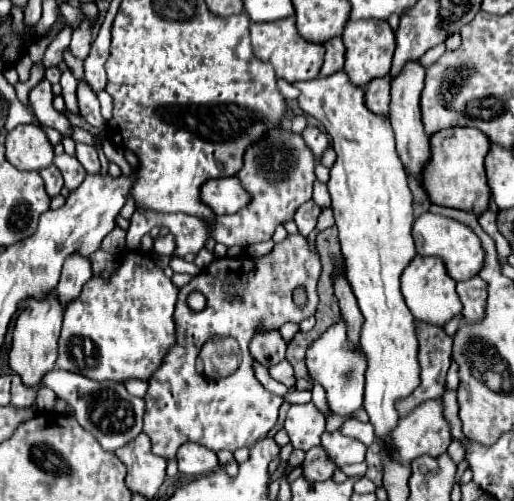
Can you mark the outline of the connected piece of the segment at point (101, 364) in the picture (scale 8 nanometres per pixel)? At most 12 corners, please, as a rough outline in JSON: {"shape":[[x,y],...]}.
{"shape":[[149,253],[67,303],[55,365],[147,381],[179,289]]}

